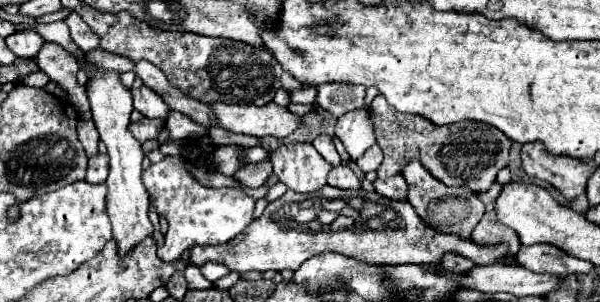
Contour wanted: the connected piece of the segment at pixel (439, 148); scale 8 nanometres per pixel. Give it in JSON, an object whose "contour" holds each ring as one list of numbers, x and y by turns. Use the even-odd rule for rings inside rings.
{"contour":[[377,95,373,99,373,103,369,105,369,115,375,127,377,145,385,155,383,163,377,169,379,179,399,175,409,161,419,159,431,171,431,175,435,175,435,179,439,179,441,183,449,187,467,185,475,193,483,193,493,185,497,173,509,163,511,139,507,139,507,135,503,135,499,129,487,123,461,121,439,127,429,123,429,119,423,119,421,115,399,115,399,111,395,111,387,103,387,99,383,99,383,95],[471,169,475,173,471,173]]}

